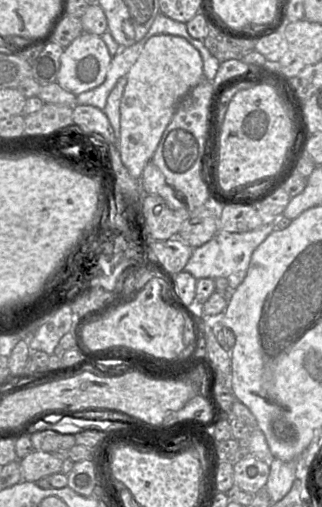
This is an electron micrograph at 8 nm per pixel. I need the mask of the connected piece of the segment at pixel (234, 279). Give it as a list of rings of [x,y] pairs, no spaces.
[[[269,223],[248,232],[218,231],[211,240],[193,248],[192,255],[188,260],[184,271],[190,273],[197,280],[200,278],[224,277],[229,286],[236,289],[244,280],[253,251],[274,231],[274,224]]]

